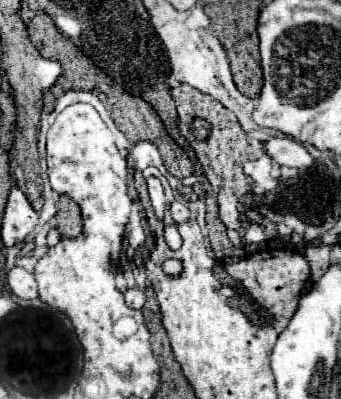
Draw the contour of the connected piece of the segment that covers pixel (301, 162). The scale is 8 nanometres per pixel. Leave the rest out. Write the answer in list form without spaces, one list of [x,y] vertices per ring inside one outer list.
[[[272,137],[264,143],[266,155],[270,155],[278,165],[310,169],[316,167],[316,159],[306,151],[306,147],[290,137]]]

